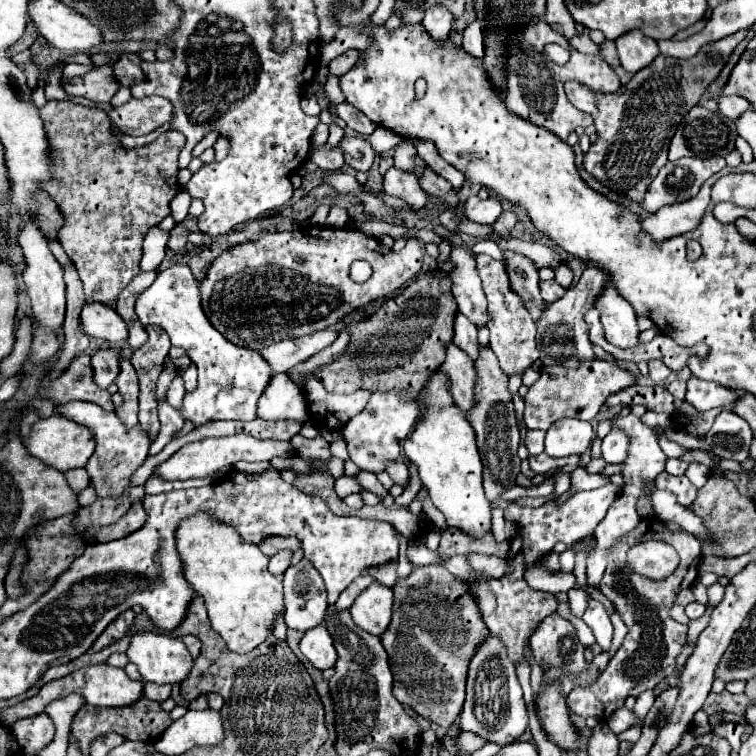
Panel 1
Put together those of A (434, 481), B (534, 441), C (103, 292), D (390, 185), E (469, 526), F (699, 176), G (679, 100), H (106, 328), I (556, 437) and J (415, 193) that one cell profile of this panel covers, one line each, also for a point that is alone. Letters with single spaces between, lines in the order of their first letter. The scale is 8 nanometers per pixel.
A E
B
C
D J
F
G
H
I

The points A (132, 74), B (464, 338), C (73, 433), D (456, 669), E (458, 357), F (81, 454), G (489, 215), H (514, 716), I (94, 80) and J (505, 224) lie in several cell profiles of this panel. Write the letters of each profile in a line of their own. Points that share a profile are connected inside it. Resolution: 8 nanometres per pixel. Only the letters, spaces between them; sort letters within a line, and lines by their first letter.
A
B
C F
D
E
G
H
I
J

